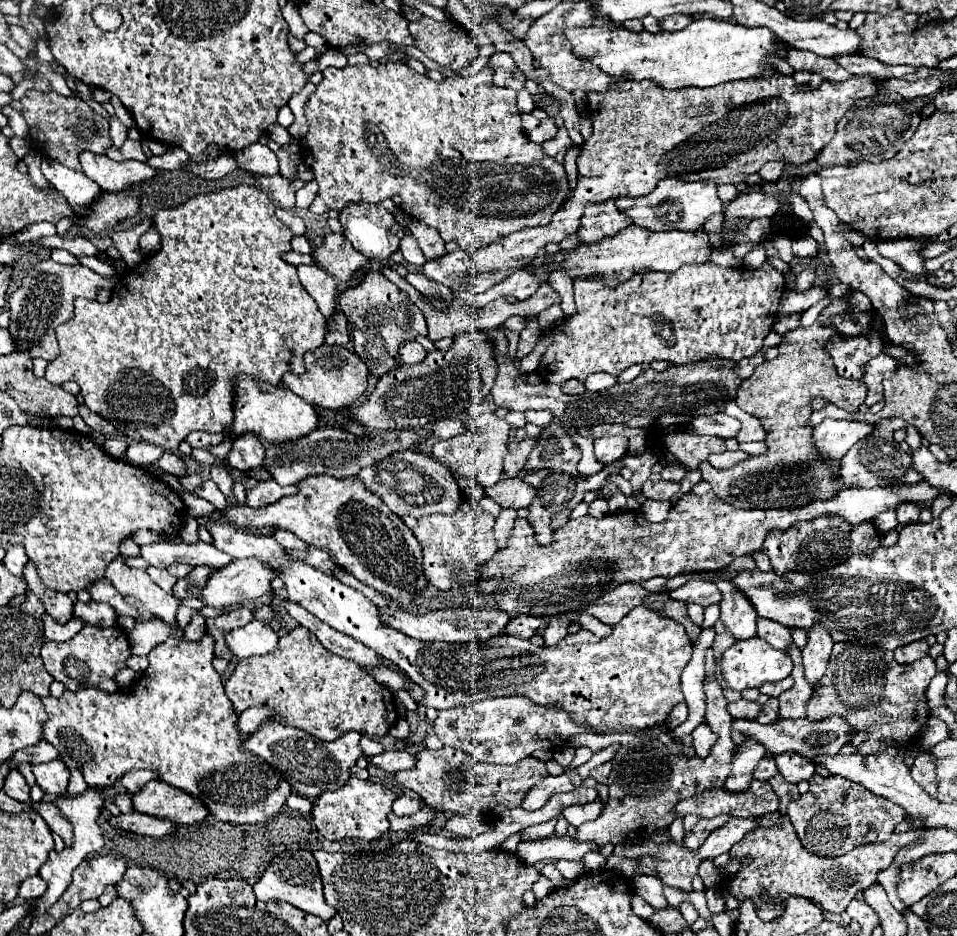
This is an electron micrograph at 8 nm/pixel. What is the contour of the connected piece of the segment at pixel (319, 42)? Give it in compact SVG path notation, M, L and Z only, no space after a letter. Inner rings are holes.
M309 31L307 35L305 35L305 39L303 39L307 45L313 45L315 49L317 49L317 57L321 57L325 51L327 51L327 43L317 35L317 33L313 33L313 31Z

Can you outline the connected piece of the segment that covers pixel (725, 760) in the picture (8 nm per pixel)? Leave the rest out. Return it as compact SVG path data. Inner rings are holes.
M713 649L707 651L705 661L705 695L707 695L707 723L713 725L713 731L719 735L719 741L711 749L707 759L687 757L685 753L673 755L671 749L659 743L659 739L641 739L629 745L623 745L615 759L609 775L609 801L599 819L585 823L577 829L575 841L589 841L597 847L605 843L629 843L637 839L649 839L657 833L657 829L665 829L673 823L673 805L677 801L693 797L693 793L701 793L701 789L721 787L727 773L731 771L731 759L735 755L735 743L731 741L731 721L733 717L727 713L727 699L719 683L715 681L715 661Z

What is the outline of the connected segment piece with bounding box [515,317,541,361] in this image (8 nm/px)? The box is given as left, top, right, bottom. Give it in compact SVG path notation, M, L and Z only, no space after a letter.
M531 317L531 321L527 323L527 327L521 331L519 347L517 347L517 353L515 353L515 359L517 359L517 361L521 361L523 357L527 357L527 355L533 351L539 335L541 335L541 327L539 327L539 323L537 323L537 317Z

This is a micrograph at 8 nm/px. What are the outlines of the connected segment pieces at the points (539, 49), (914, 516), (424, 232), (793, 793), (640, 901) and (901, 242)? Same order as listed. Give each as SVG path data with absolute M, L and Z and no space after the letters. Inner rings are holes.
M561 1L555 9L551 9L547 15L539 17L539 21L529 29L527 33L527 39L525 39L525 45L531 49L533 57L539 61L541 67L545 67L549 73L551 73L551 79L567 89L567 91L605 91L609 85L613 83L621 83L625 79L619 79L619 77L609 77L605 73L601 73L593 63L589 61L583 61L579 57L573 57L573 51L571 51L571 45L569 41L563 37L561 29L563 27L575 27L575 25L593 25L593 27L613 27L605 17L593 13L591 5L581 1L581 3L573 3L573 1Z
M909 501L901 503L897 507L897 519L901 525L911 525L919 521L919 513L925 509L925 505L909 505Z
M411 221L409 223L409 229L413 233L413 237L417 239L421 251L425 253L425 259L427 261L435 261L437 257L443 257L447 251L445 251L445 241L439 237L439 233L427 225L423 225L421 221Z
M777 773L775 777L771 777L769 783L771 783L773 791L775 791L775 793L779 795L779 799L781 799L781 805L779 805L779 811L781 811L781 813L785 813L787 803L791 801L789 797L799 797L799 795L801 795L799 789L797 789L797 785L789 785L789 783L781 777L781 773Z
M633 895L631 907L633 907L633 911L635 911L641 919L649 919L649 917L653 915L653 907L649 907L649 903L645 903L645 899L639 897L639 895Z
M897 239L897 241L881 241L877 243L877 249L883 257L889 257L897 265L901 265L905 271L915 275L919 281L927 281L925 269L923 269L923 257L919 255L919 247L923 247L923 241L913 239Z

